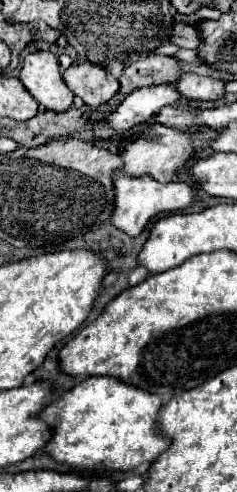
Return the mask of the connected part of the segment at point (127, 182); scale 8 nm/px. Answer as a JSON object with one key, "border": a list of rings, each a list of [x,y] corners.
{"border":[[[119,173],[115,177],[115,187],[117,187],[117,209],[113,211],[113,225],[117,225],[117,229],[125,231],[131,237],[137,237],[145,229],[151,217],[163,211],[181,211],[193,205],[193,189],[183,181],[163,185],[155,181],[151,175],[131,177],[131,175]]]}

